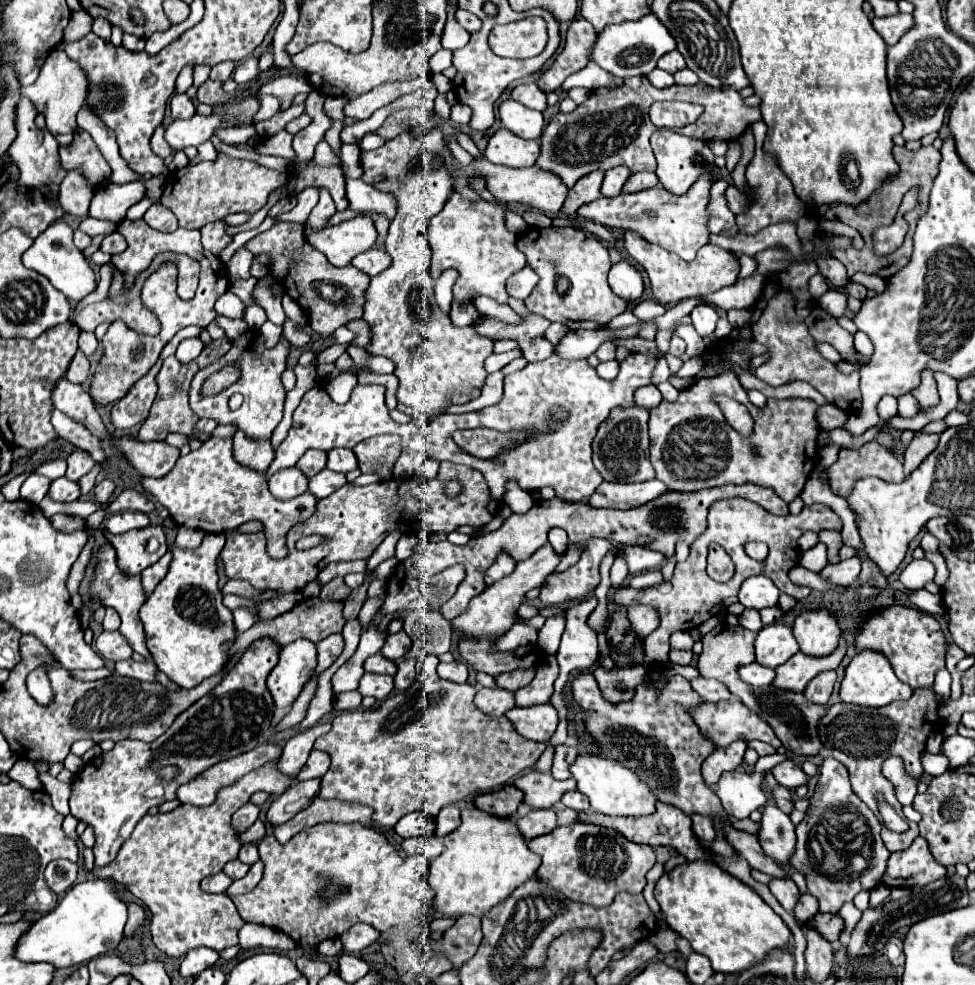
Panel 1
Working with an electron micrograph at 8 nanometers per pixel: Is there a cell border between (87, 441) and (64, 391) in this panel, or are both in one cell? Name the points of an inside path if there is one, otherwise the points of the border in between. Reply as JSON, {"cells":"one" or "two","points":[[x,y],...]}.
{"cells":"two","points":[[54,409],[60,410],[67,416],[75,420],[81,421],[95,436],[98,436],[100,439],[103,440]]}

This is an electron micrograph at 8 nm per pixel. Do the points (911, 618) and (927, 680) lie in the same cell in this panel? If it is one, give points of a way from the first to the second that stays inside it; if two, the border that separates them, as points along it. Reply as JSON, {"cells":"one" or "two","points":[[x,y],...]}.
{"cells":"one","points":[[921,632]]}

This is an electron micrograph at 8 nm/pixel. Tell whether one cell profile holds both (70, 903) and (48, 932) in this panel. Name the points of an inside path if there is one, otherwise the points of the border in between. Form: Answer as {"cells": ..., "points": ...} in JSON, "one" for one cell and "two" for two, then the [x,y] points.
{"cells":"one","points":[[54,932]]}

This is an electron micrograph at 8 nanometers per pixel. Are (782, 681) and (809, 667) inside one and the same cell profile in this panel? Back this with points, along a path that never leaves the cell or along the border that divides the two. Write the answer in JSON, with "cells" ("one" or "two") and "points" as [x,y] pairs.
{"cells":"one","points":[[795,673]]}

